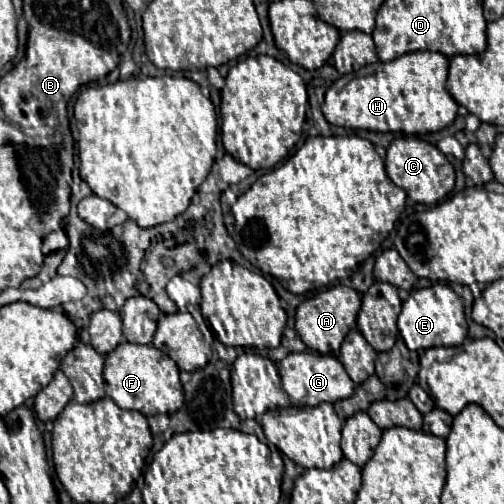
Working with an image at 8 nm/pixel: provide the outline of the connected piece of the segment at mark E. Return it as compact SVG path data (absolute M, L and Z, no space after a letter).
M443 283L413 291L411 297L403 303L403 311L399 315L397 327L405 345L411 351L421 351L431 347L455 347L461 345L467 337L467 321L465 321L461 297L449 285Z

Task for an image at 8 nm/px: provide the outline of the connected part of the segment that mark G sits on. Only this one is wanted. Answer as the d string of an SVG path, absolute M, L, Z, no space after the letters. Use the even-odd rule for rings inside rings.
M289 353L283 361L277 363L283 389L287 391L291 405L295 407L315 407L319 403L335 403L347 399L355 391L355 383L345 373L343 365L333 355L319 353Z

